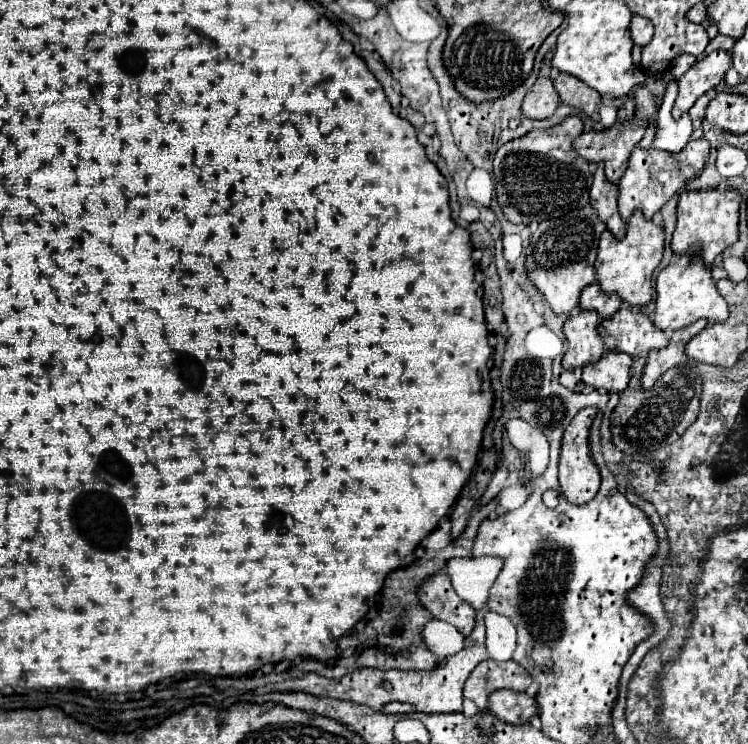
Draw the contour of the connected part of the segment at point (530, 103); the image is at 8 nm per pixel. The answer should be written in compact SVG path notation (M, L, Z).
M544 59L544 65L540 69L540 75L536 79L536 83L532 85L532 89L526 93L524 103L522 103L522 113L530 119L546 119L550 117L558 103L560 97L552 85L552 65L550 59Z

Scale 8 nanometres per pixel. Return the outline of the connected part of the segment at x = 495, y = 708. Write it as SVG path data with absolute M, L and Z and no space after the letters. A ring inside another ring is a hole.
M510 689L494 691L490 695L488 705L490 705L488 711L492 715L496 715L498 719L502 719L506 723L514 723L514 725L528 723L530 717L534 717L538 713L536 699L528 697L526 693L516 693Z

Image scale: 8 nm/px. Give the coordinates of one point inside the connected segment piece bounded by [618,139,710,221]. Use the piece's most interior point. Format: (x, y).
(652, 177)

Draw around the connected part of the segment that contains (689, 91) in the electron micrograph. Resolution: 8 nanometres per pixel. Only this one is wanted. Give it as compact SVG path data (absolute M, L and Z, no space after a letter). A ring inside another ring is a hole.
M714 51L706 59L696 61L696 65L678 79L678 99L674 103L672 115L678 119L682 113L686 113L700 95L704 95L710 89L716 89L716 85L724 79L726 71L732 67L732 57L728 51Z

